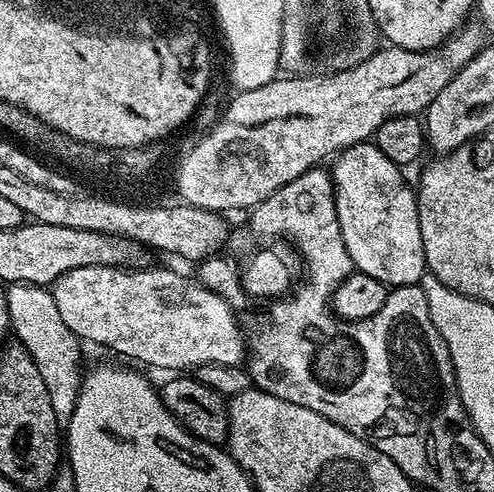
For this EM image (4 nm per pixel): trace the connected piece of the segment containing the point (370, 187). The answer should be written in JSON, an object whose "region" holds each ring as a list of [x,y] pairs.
{"region":[[[371,141],[339,152],[334,163],[337,221],[354,270],[377,278],[391,289],[416,286],[428,274],[425,245],[421,241],[419,200],[412,184],[410,187],[399,172],[400,164],[389,161]]]}

